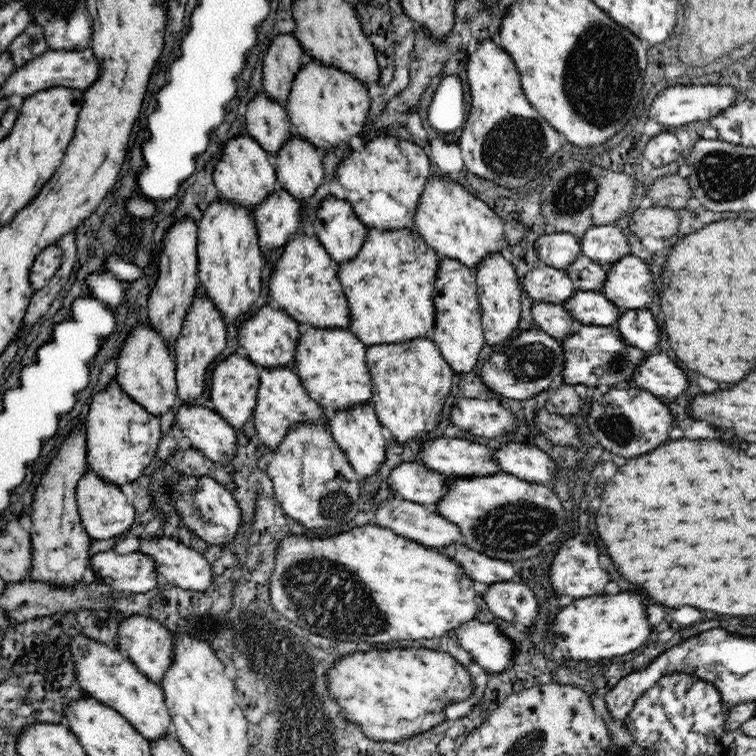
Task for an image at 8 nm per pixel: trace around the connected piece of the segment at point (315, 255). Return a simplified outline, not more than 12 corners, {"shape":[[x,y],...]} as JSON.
{"shape":[[293,236],[270,298],[303,329],[348,329],[338,269],[315,236]]}

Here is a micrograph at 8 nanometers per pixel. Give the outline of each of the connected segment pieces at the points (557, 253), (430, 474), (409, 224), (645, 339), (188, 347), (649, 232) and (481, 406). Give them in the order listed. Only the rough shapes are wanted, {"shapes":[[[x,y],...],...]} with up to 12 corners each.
{"shapes":[[[568,232],[544,233],[538,258],[567,269],[581,252],[582,240]],[[405,462],[389,484],[402,499],[436,508],[448,478]],[[390,135],[336,176],[368,230],[414,231],[432,164]],[[622,310],[628,344],[652,350],[660,330],[650,310]],[[198,291],[172,352],[179,400],[194,405],[226,346],[226,323]],[[638,207],[628,229],[640,239],[666,240],[678,232],[674,209]],[[496,399],[456,402],[450,420],[468,434],[496,438],[518,430]]]}

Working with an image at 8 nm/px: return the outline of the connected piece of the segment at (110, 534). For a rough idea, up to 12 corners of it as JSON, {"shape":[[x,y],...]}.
{"shape":[[87,471],[76,484],[82,525],[92,540],[131,529],[134,507],[122,488]]}

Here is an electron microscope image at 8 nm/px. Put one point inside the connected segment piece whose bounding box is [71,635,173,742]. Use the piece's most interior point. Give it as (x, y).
(106, 674)

